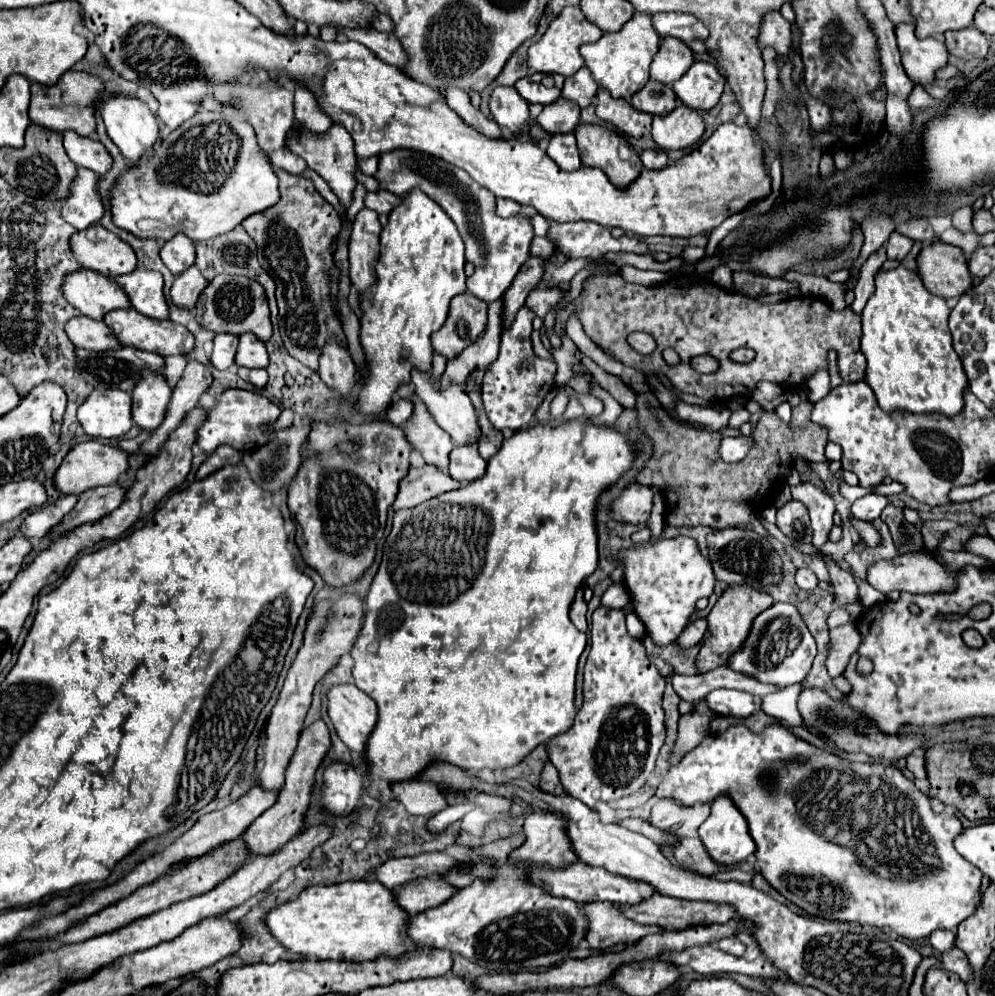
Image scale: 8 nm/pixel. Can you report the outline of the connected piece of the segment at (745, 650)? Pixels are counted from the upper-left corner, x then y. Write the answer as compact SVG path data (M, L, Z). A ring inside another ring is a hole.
M773 603L753 619L751 631L735 653L729 655L729 669L749 675L761 683L771 683L775 687L789 687L801 683L811 669L811 663L817 655L815 639L803 623L799 609L793 603Z

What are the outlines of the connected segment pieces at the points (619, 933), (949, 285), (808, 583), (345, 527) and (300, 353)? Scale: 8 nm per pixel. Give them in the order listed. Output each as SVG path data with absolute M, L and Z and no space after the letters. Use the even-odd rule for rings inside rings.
M587 903L583 905L583 913L589 921L587 925L587 943L589 949L603 951L617 943L635 943L637 939L657 933L657 927L641 927L641 923L627 923L617 915L615 903Z
M941 241L925 245L917 257L917 265L923 285L937 297L959 297L973 285L967 259L959 247Z
M797 569L795 581L797 581L797 585L799 585L801 589L805 589L805 591L813 591L813 589L817 587L817 583L819 583L817 577L815 577L815 573L809 571L809 569Z
M365 421L359 425L351 423L311 423L311 433L307 437L305 447L301 449L301 467L289 483L287 489L287 505L291 515L295 517L297 535L295 543L301 549L301 555L309 567L319 571L319 575L333 587L343 587L357 581L363 571L375 559L377 541L383 537L387 509L395 501L399 481L409 471L409 455L411 443L405 439L401 427L395 427L387 421ZM341 443L357 445L357 451L343 453L339 451Z
M275 169L275 173L279 177L281 199L273 207L267 207L265 211L249 215L249 219L245 219L241 225L257 243L257 255L259 255L261 267L265 267L265 271L273 277L273 281L277 285L275 295L277 295L277 307L279 307L279 333L281 333L285 349L299 363L303 363L311 371L317 371L317 361L319 361L321 349L329 339L335 337L343 347L347 345L341 323L329 303L329 275L327 275L329 267L335 265L333 253L329 251L329 247L331 247L331 241L335 239L335 235L341 231L341 219L339 219L337 211L315 191L311 179L291 175L283 169Z

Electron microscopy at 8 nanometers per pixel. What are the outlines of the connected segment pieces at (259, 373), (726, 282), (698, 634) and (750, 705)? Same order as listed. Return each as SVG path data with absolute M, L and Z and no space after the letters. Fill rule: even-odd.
M241 367L239 377L243 381L251 383L257 391L261 391L265 387L265 383L267 383L267 371L265 369L245 369L245 367Z
M720 265L719 267L717 267L711 275L711 280L717 286L720 286L730 291L733 290L732 271L726 265Z
M695 619L695 621L681 633L681 637L677 639L677 647L679 647L679 649L691 649L691 647L695 647L697 643L701 643L705 631L707 631L707 621L705 621L705 619Z
M715 689L703 697L707 707L717 715L735 715L749 717L753 711L761 709L761 699L743 691L733 689Z

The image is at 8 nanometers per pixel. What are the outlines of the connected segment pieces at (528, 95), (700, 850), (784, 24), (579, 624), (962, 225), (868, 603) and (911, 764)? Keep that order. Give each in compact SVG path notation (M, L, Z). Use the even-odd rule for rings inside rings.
M531 73L515 83L515 89L527 103L541 103L549 105L561 97L561 87L563 87L563 77L561 75L541 75L541 73ZM551 77L553 87L545 87L543 79Z
M699 837L679 839L677 845L673 847L673 855L683 869L689 869L689 871L695 871L695 873L701 873L701 875L713 875L713 871L725 871L725 869L737 867L737 865L717 867L717 863L713 863L713 859L709 859L709 853L705 851Z
M769 11L767 15L763 15L757 45L759 49L771 47L777 51L777 55L787 57L791 49L791 23L783 19L779 11Z
M583 581L581 586L575 595L573 605L571 605L571 611L569 611L569 617L573 621L573 625L579 629L579 631L585 631L587 629L587 621L585 621L585 613L587 613L587 601L583 599L584 588L587 587L586 581Z
M972 205L961 207L953 213L953 227L959 231L971 231L971 215L973 215Z
M854 577L854 579L859 589L860 602L865 608L871 608L875 604L886 600L885 595L874 589L867 581L862 581L857 577Z
M915 751L915 753L911 753L911 755L907 757L907 769L909 769L917 779L927 779L923 751Z

